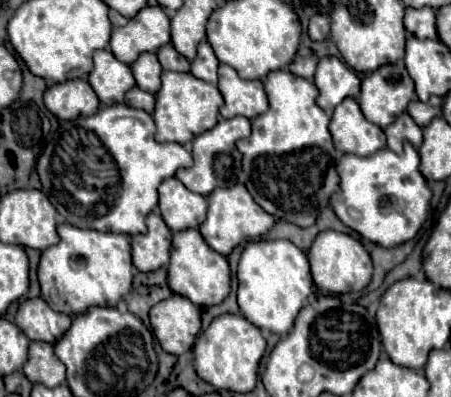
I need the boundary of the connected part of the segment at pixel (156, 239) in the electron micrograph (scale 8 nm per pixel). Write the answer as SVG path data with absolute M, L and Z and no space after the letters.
M157 212L147 216L147 232L131 238L133 266L139 272L153 272L169 264L171 230Z

